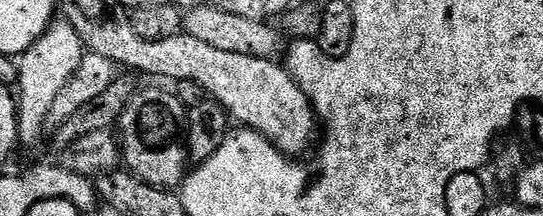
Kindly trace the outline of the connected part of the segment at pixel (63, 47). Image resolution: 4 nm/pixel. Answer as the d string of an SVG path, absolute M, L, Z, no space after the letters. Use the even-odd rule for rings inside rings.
M55 19L50 22L50 26L40 35L40 39L36 39L32 43L32 47L28 47L26 52L21 54L16 61L16 71L18 67L18 89L16 88L16 108L18 111L18 140L24 146L34 145L41 135L42 129L47 126L46 116L52 107L53 100L60 93L64 83L68 83L68 79L72 75L72 71L76 71L76 67L80 67L80 59L84 52L84 46L78 32L65 19Z

